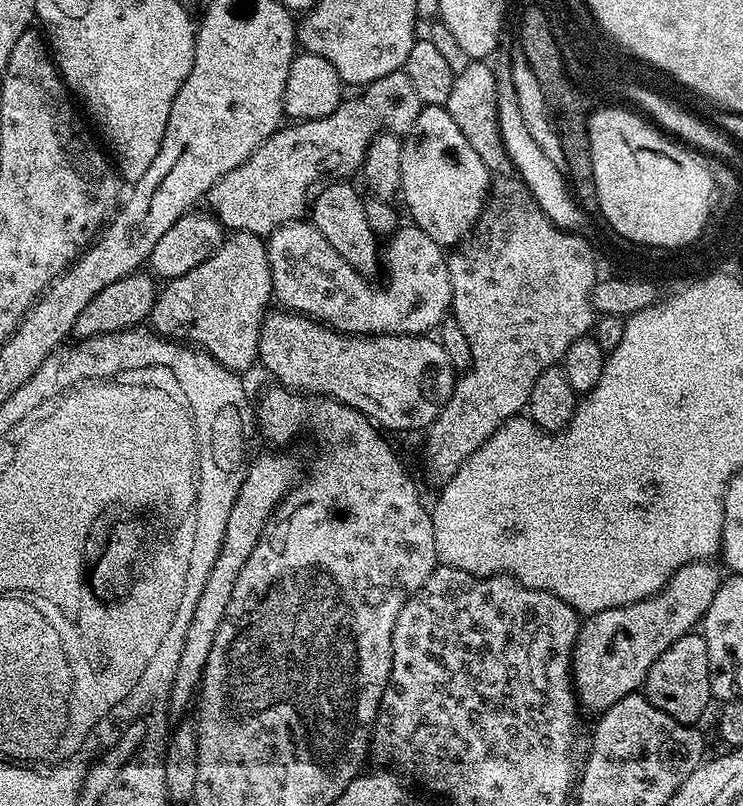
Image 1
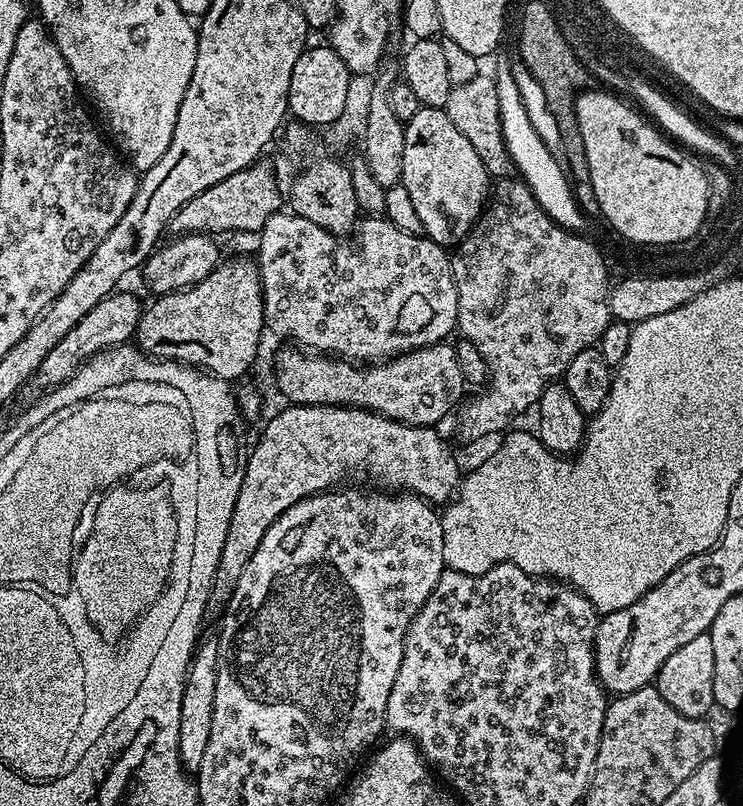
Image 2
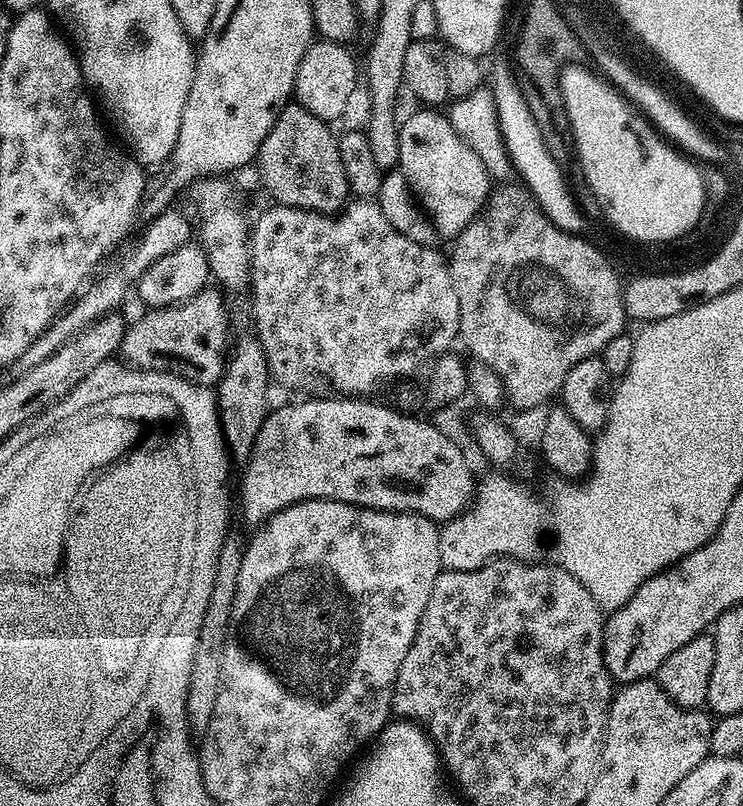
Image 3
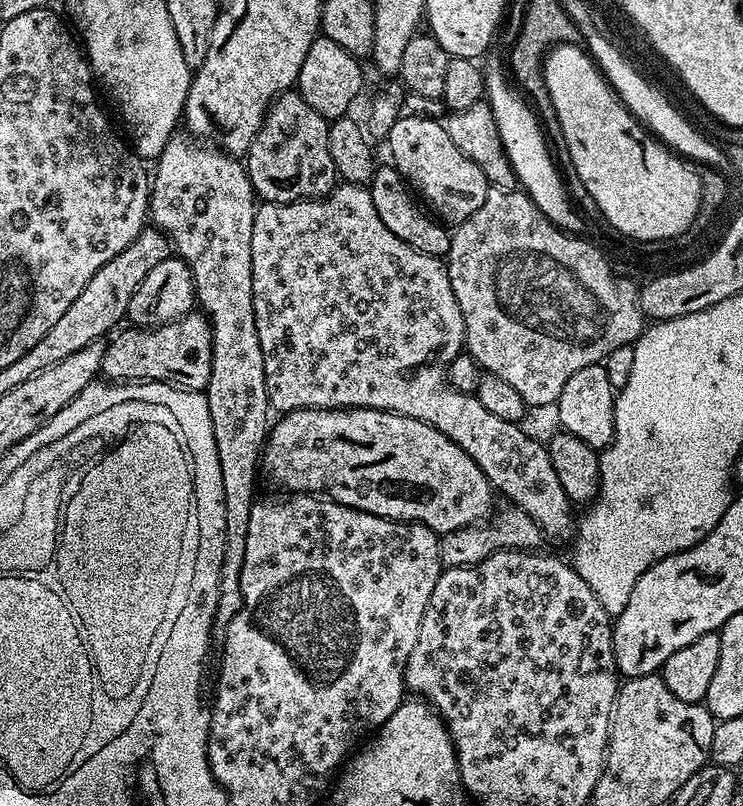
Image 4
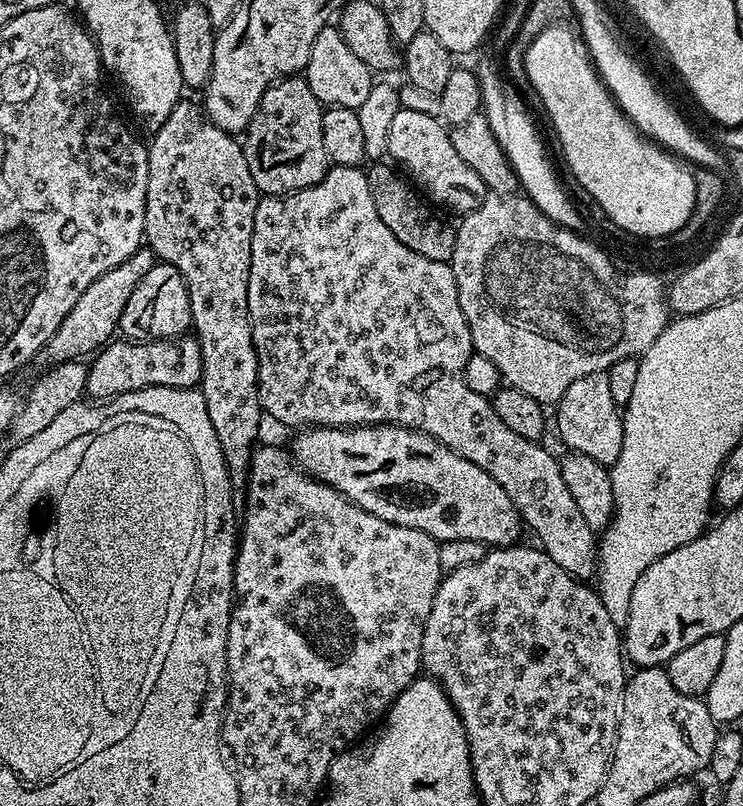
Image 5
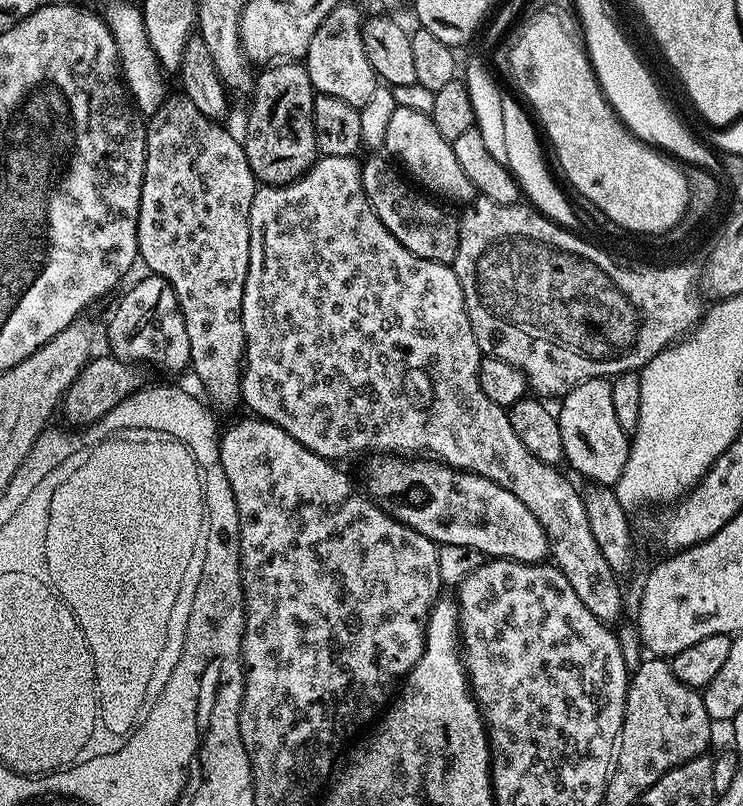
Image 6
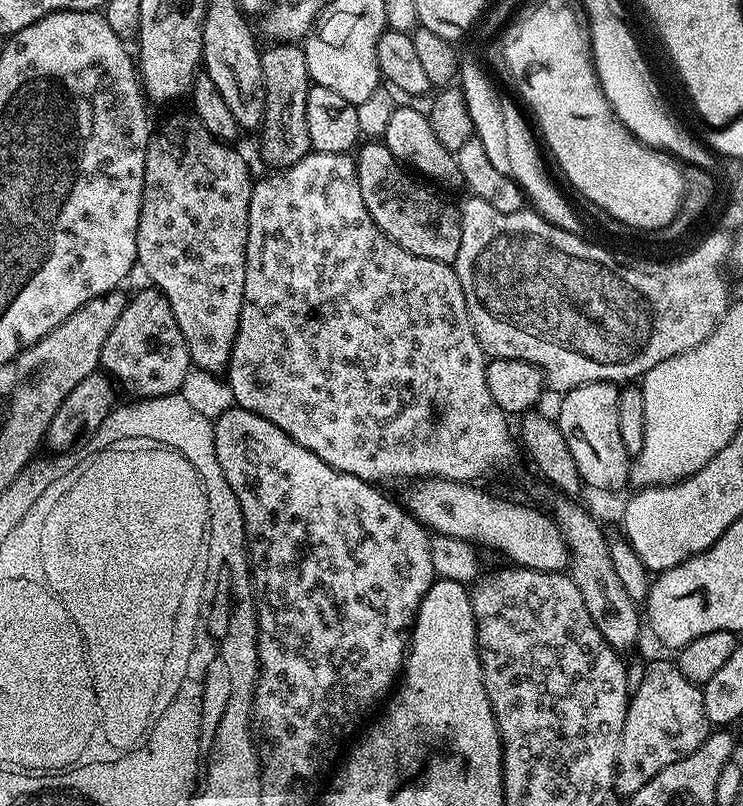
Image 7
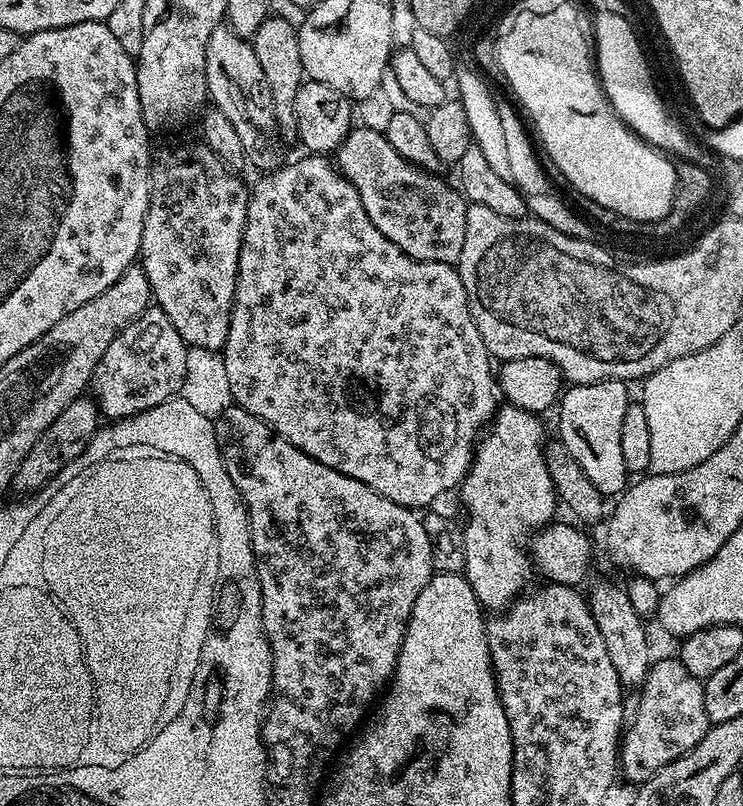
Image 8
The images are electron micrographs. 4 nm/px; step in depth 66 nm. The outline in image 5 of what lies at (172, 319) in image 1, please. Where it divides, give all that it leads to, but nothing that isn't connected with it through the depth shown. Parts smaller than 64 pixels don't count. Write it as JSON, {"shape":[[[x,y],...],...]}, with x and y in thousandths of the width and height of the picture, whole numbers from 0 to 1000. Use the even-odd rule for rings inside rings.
{"shape":[[[249,414],[230,422],[192,424],[156,419],[122,443],[113,485],[125,498],[144,499],[156,491],[192,481],[264,481],[271,464],[272,434],[262,416]]]}

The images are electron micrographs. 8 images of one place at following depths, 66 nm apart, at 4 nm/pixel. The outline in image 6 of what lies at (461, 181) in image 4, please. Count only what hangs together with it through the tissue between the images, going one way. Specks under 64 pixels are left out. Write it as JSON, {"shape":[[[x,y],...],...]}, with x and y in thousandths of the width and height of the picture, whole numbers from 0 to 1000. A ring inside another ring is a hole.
{"shape":[[[533,134],[520,160],[515,187],[529,200],[536,201],[537,207],[572,239],[580,241],[594,249],[610,248],[611,252],[619,253],[618,256],[629,256],[643,242],[638,226],[633,226],[633,221],[627,221],[627,211],[622,211],[616,196],[611,196],[607,174],[595,171],[595,166],[590,166],[590,156],[584,156],[577,140]]]}

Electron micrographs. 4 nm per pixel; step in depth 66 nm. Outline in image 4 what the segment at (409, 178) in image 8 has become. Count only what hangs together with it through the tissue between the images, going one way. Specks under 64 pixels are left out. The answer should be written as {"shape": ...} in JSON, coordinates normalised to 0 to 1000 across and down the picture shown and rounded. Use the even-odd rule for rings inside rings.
{"shape":[[[517,201],[507,207],[499,228],[494,230],[494,236],[498,246],[503,246],[503,261],[509,261],[509,270],[514,270],[520,285],[525,285],[530,295],[541,295],[546,305],[557,305],[557,310],[568,315],[579,315],[588,320],[602,319],[608,288],[580,262],[568,257],[556,234],[550,232],[536,210],[528,207],[526,202]]]}

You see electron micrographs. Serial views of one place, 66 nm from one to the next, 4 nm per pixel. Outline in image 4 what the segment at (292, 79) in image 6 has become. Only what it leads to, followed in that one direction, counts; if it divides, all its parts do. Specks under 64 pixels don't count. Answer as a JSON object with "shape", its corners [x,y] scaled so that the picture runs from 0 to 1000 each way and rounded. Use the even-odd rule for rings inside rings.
{"shape":[[[389,112],[371,120],[362,134],[355,154],[347,161],[342,176],[331,190],[331,207],[339,234],[345,237],[351,249],[363,253],[389,253],[397,248],[424,248],[440,243],[455,227],[450,196],[444,196],[441,180],[443,150],[436,148],[412,122],[406,122],[402,113]]]}

